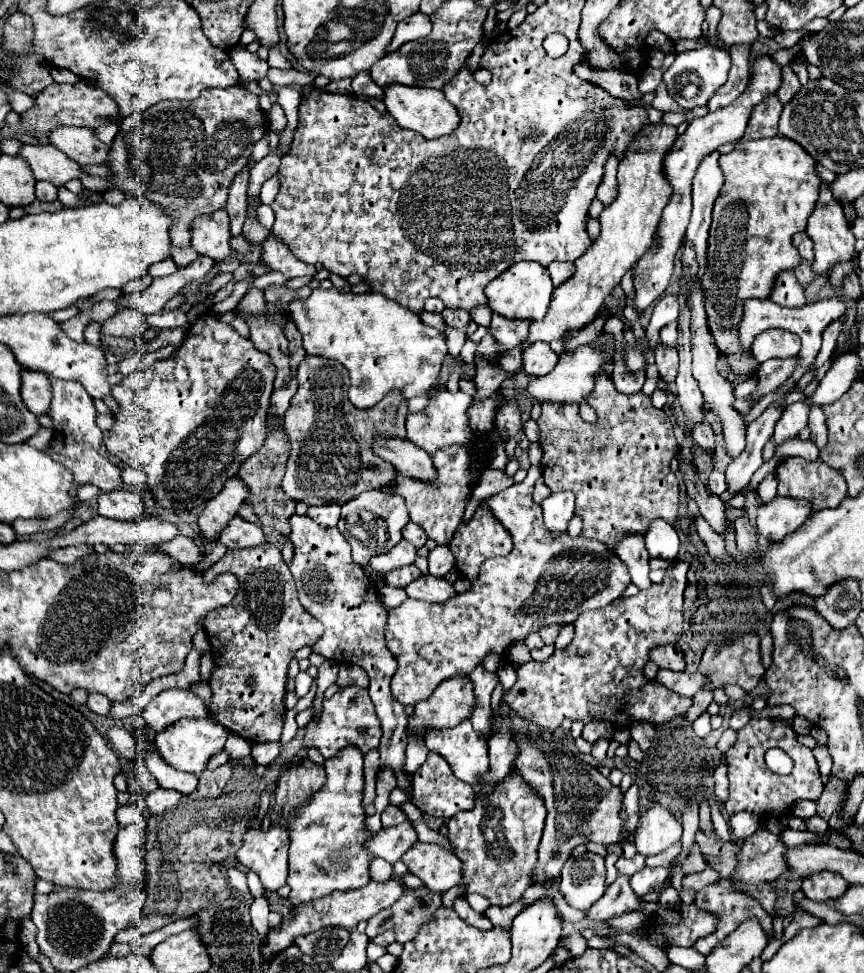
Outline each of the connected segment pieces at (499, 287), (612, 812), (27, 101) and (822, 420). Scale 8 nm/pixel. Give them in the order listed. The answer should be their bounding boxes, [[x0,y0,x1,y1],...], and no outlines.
[[484,262,552,320],[510,710,624,884],[6,88,34,114],[808,404,826,448]]

